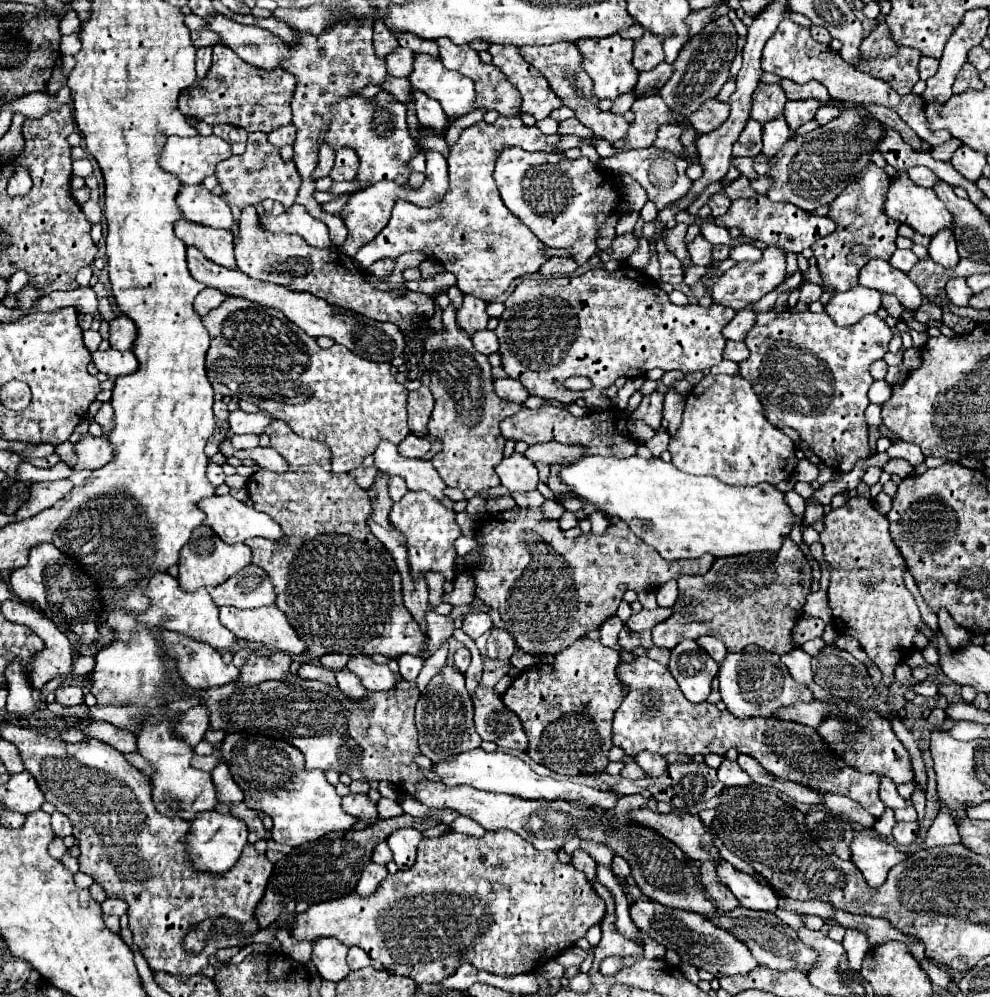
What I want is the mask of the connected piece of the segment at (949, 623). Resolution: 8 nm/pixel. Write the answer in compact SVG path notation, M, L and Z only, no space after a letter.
M938 610L938 624L940 624L940 632L948 638L948 644L950 646L958 646L960 642L964 642L964 640L968 640L970 638L970 634L960 626L960 624L956 624L954 622L954 618L948 614L948 610Z

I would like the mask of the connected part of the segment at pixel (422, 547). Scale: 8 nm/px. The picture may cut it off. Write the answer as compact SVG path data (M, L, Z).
M408 492L400 502L394 504L390 512L390 522L406 536L412 576L424 576L424 572L434 570L442 574L446 580L454 578L454 540L462 534L454 520L454 510L444 508L428 492Z

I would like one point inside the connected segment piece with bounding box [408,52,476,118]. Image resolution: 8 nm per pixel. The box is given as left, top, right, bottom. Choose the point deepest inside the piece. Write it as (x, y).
(455, 92)

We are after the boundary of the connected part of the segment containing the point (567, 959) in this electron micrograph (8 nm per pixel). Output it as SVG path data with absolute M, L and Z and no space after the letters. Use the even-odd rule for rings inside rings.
M572 946L572 948L568 948L564 954L560 954L560 956L556 956L554 960L558 962L558 964L562 964L564 968L568 968L568 966L580 966L584 960L586 960L586 956L588 956L590 952L588 950L582 950L582 948L578 948L578 946Z

